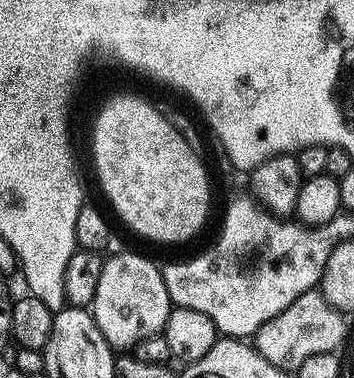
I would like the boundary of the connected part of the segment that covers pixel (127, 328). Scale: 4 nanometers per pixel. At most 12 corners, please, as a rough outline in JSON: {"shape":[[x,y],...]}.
{"shape":[[102,261],[91,313],[114,352],[165,329],[158,263]]}

